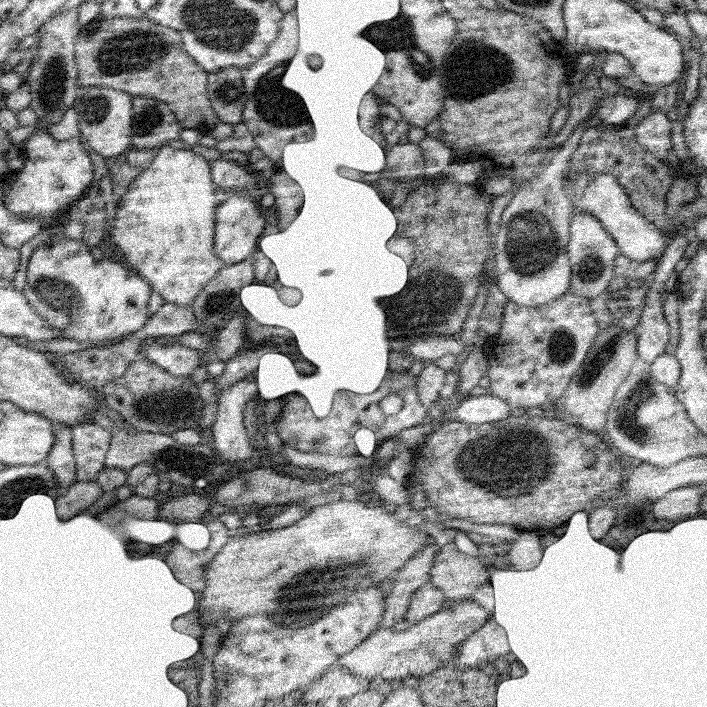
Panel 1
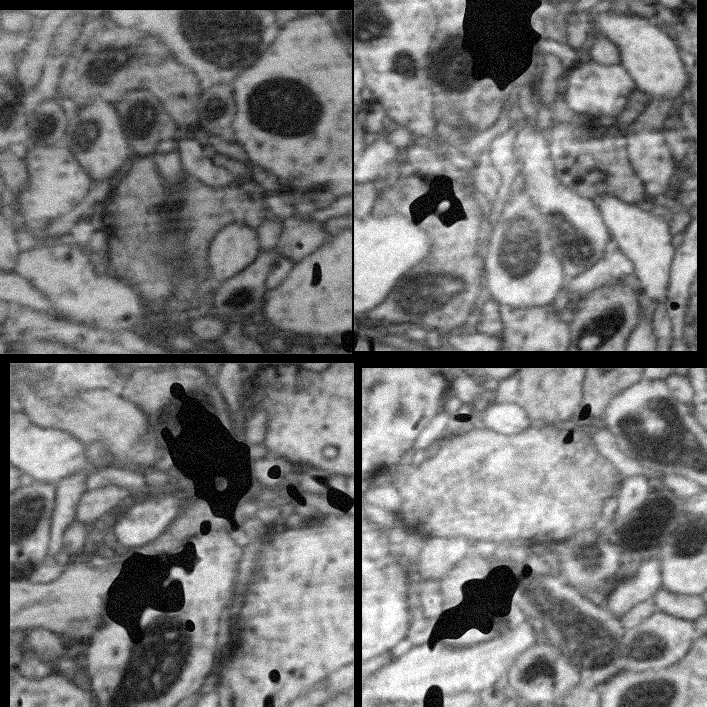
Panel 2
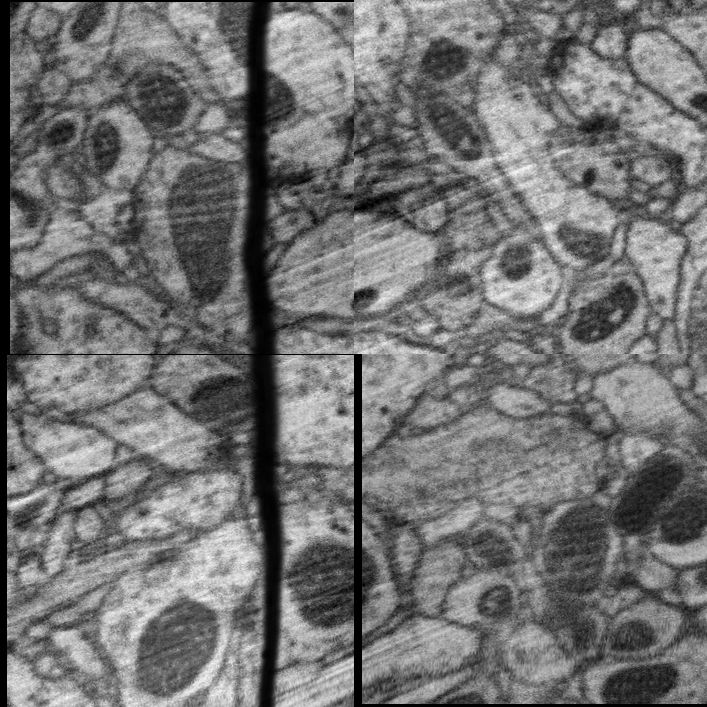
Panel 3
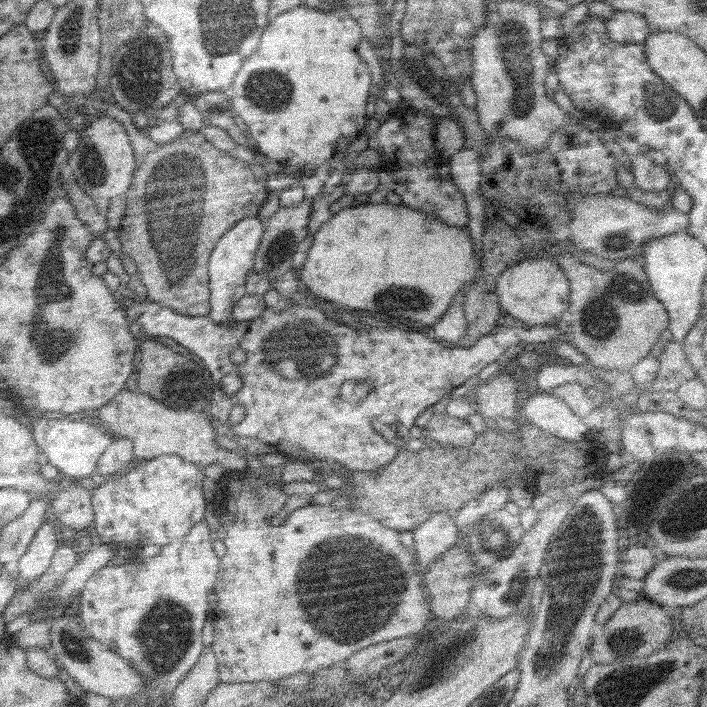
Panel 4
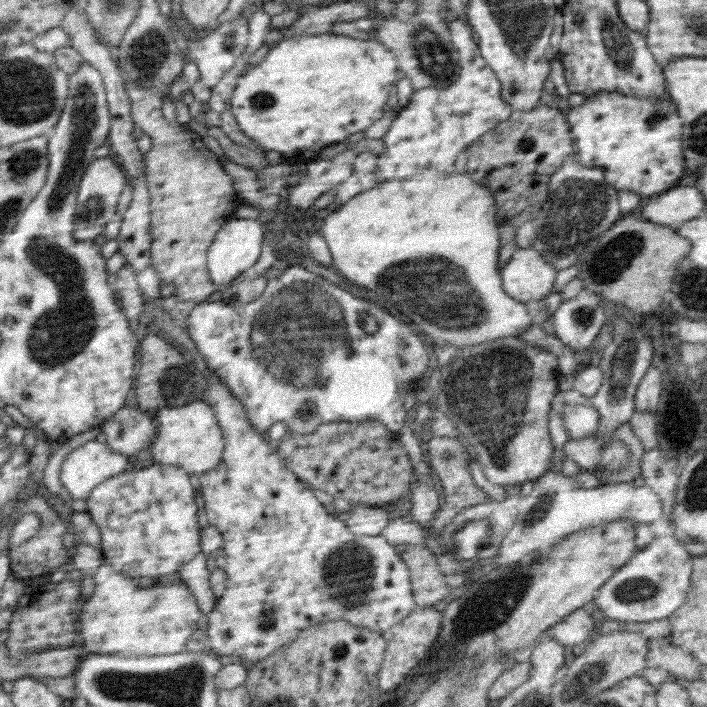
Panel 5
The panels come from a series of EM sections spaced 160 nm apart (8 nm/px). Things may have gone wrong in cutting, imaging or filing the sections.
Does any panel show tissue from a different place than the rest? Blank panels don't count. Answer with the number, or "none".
none

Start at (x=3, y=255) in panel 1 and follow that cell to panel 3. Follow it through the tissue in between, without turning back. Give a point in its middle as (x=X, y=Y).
(x=27, y=203)

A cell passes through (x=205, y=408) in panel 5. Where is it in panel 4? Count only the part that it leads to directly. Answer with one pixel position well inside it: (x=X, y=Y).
(x=154, y=429)

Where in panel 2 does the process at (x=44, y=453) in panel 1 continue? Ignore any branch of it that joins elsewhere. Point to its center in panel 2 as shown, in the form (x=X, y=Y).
(x=49, y=455)

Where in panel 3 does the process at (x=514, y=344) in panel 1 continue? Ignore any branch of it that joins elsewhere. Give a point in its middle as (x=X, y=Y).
(x=554, y=381)

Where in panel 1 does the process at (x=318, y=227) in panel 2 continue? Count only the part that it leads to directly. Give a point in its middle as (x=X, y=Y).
(x=288, y=191)

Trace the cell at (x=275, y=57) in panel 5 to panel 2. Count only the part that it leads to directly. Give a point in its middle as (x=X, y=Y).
(x=305, y=113)

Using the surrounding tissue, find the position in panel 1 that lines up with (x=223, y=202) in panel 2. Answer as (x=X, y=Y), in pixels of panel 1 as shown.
(x=225, y=192)

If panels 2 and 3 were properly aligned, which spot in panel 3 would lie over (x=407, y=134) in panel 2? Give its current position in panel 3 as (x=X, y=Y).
(x=394, y=137)

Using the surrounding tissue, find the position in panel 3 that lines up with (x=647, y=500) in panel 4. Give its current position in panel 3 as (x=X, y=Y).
(x=646, y=494)

